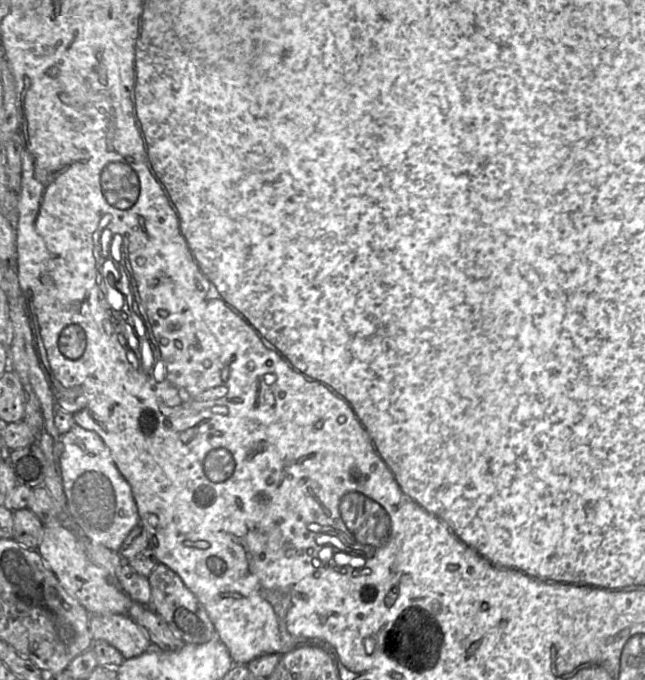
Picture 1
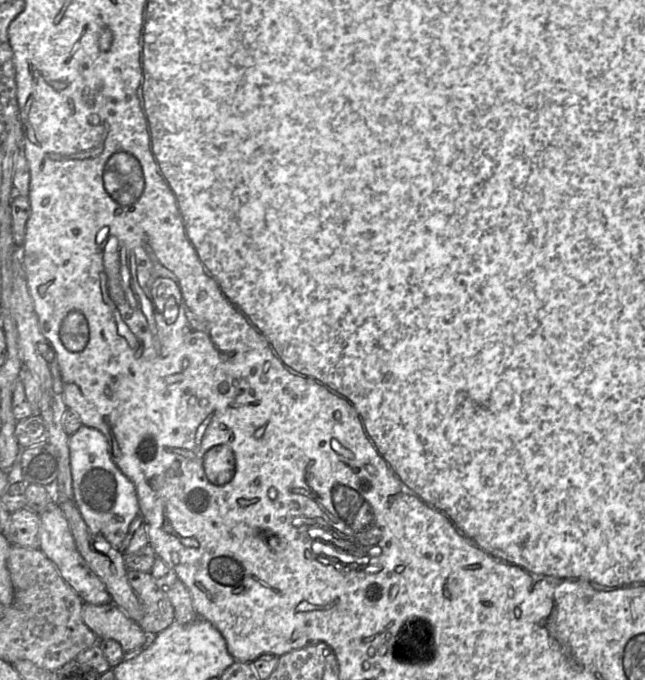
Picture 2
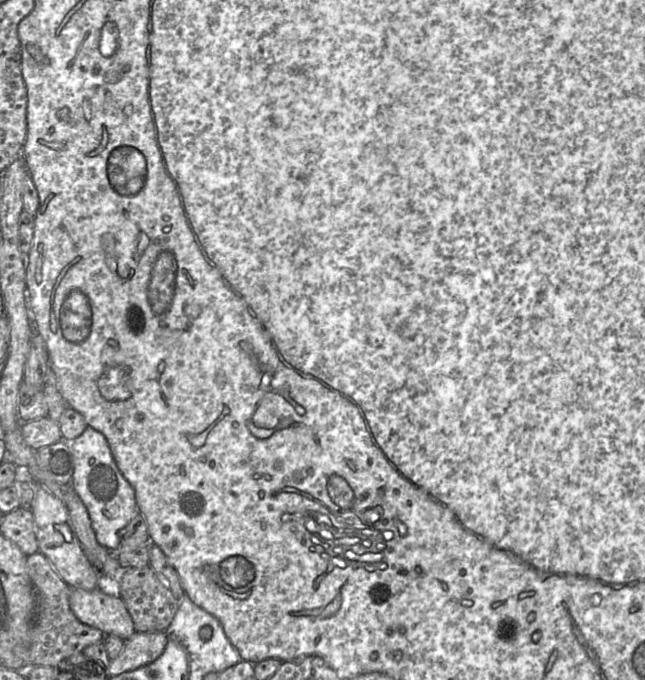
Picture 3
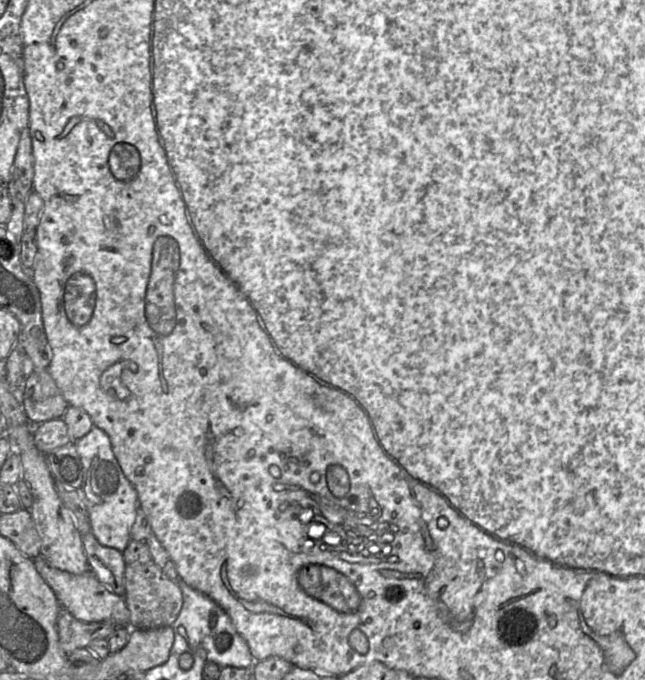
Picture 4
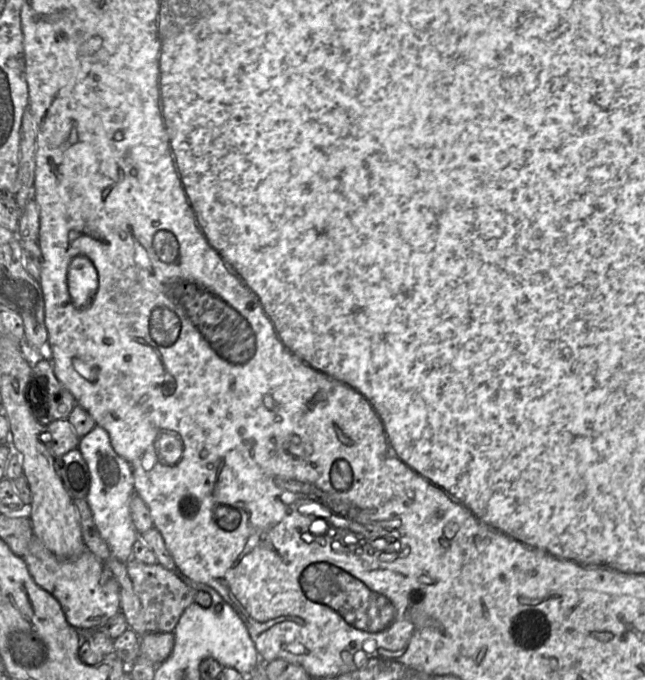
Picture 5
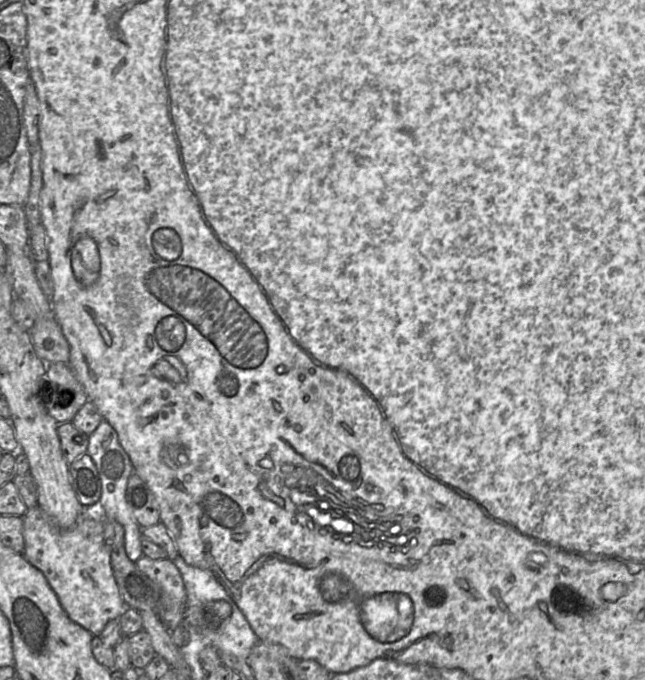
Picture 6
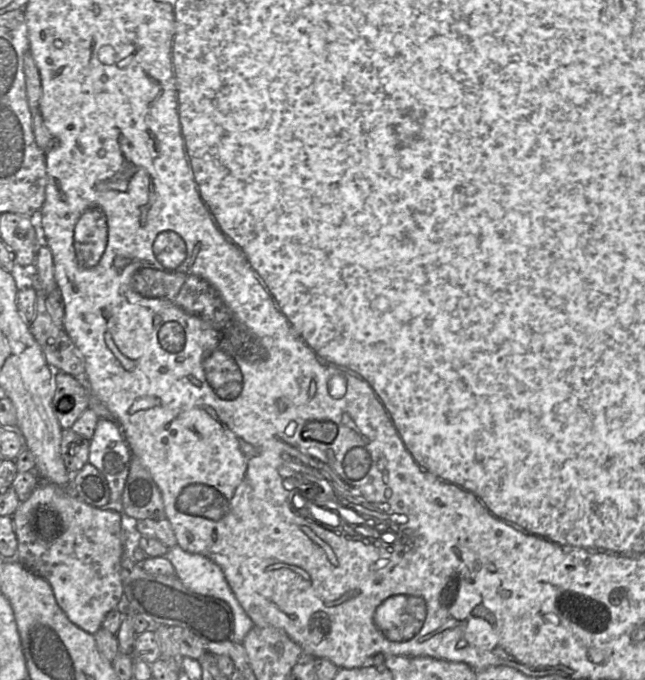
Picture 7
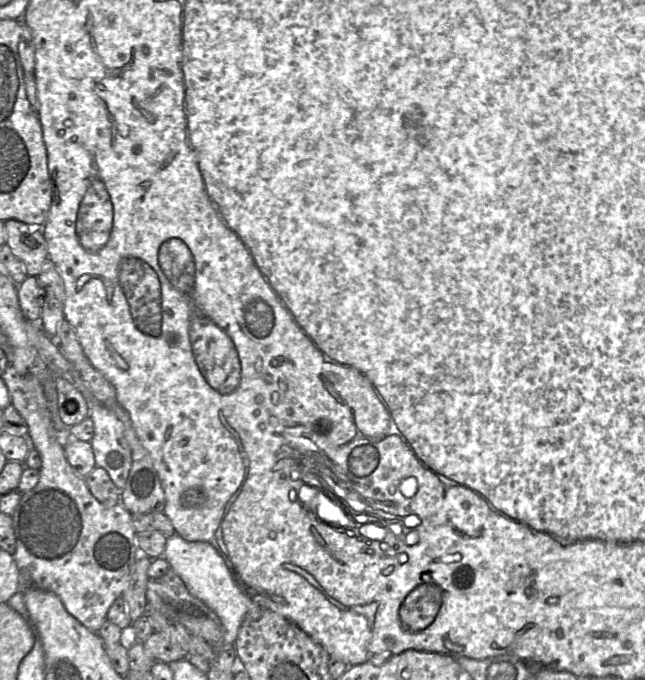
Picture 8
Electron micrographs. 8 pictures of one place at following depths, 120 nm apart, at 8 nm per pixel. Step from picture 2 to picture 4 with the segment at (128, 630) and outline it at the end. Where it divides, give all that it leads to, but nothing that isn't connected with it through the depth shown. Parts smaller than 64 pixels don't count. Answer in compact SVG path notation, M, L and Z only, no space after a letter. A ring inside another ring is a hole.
M42 557L33 560L38 573L54 591L61 606L74 618L85 623L110 622L118 627L129 626L130 612L124 597L100 583L90 570L76 575L51 567Z

